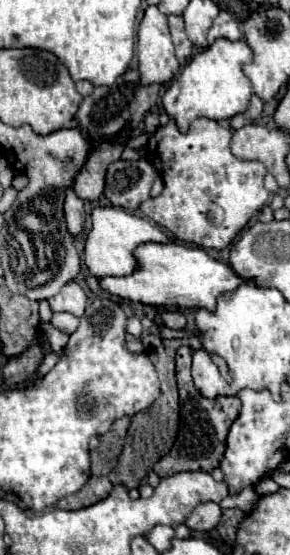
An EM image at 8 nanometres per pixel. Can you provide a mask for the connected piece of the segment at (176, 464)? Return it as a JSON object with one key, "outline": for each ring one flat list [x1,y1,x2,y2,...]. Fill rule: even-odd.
{"outline":[[181,346,177,350,177,386,179,386,179,400,181,400,181,426,177,440,167,456,163,456,153,470,165,478,183,470,203,470,211,472,219,466,223,452,225,452,225,438,229,432,229,426,239,414,241,402,239,396,217,396,217,398,205,398,193,384,191,378,191,356,193,350,189,346]]}

